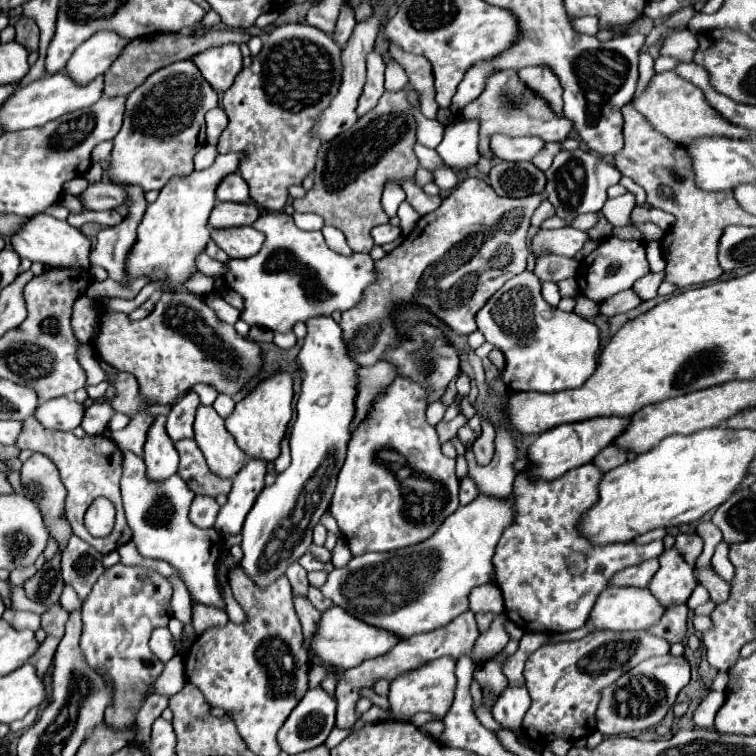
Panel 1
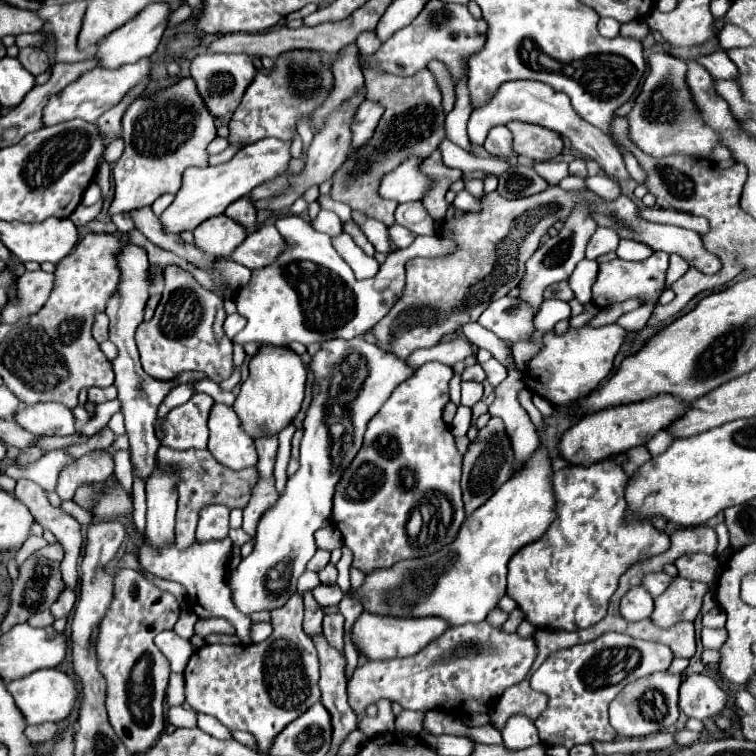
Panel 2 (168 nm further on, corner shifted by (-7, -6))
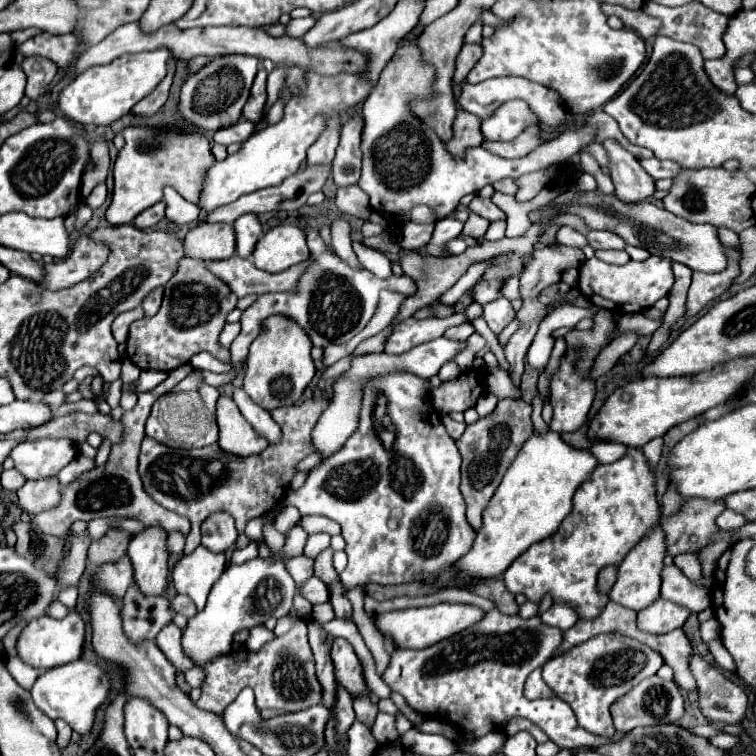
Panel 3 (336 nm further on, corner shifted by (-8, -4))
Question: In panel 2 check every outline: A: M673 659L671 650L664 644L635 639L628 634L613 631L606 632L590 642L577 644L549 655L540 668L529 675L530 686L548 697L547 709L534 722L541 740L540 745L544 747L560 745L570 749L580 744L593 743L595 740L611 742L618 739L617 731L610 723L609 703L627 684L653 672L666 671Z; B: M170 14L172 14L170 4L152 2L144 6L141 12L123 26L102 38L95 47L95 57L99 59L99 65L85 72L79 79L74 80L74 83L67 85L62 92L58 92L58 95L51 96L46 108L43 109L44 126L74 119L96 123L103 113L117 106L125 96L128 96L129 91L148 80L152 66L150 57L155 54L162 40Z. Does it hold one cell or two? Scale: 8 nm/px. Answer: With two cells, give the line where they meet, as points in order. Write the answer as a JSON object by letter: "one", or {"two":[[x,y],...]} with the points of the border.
{"A":"one","B":{"two":[[149,57],[145,56],[134,62],[112,68],[99,66]]}}

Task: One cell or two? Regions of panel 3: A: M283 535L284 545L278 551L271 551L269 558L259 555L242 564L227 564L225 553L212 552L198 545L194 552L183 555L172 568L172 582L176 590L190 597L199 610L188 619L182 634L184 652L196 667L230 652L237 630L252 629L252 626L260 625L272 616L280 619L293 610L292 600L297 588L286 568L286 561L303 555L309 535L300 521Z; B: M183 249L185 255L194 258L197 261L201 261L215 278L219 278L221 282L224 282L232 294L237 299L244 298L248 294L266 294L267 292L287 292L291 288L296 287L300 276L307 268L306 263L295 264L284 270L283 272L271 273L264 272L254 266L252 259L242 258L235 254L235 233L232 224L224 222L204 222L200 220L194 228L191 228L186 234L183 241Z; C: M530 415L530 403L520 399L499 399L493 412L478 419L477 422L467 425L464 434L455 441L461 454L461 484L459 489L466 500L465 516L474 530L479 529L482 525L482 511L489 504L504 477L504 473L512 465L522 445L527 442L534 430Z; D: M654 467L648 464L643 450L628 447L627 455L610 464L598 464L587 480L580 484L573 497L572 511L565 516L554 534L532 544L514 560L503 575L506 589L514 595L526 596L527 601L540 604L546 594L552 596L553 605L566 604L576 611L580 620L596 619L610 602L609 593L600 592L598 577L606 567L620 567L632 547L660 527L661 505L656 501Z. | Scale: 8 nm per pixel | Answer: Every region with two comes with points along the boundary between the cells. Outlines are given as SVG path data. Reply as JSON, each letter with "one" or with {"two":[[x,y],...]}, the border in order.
{"A":{"two":[[228,564],[213,583],[206,603],[199,611]]},"B":{"two":[[234,254],[219,260],[204,260],[202,262]]},"C":"one","D":"one"}

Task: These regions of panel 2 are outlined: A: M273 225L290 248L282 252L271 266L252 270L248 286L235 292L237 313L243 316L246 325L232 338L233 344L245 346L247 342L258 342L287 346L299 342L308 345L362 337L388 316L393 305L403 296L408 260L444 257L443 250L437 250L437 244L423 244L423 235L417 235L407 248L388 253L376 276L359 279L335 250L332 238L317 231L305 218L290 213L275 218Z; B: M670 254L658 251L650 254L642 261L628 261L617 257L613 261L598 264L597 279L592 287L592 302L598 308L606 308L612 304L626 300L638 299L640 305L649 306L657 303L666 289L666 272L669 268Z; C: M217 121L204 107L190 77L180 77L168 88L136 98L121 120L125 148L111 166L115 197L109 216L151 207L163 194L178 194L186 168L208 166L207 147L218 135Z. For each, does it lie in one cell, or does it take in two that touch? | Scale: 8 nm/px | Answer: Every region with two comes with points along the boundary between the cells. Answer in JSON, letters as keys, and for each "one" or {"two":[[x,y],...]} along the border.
{"A":"one","B":"one","C":"one"}

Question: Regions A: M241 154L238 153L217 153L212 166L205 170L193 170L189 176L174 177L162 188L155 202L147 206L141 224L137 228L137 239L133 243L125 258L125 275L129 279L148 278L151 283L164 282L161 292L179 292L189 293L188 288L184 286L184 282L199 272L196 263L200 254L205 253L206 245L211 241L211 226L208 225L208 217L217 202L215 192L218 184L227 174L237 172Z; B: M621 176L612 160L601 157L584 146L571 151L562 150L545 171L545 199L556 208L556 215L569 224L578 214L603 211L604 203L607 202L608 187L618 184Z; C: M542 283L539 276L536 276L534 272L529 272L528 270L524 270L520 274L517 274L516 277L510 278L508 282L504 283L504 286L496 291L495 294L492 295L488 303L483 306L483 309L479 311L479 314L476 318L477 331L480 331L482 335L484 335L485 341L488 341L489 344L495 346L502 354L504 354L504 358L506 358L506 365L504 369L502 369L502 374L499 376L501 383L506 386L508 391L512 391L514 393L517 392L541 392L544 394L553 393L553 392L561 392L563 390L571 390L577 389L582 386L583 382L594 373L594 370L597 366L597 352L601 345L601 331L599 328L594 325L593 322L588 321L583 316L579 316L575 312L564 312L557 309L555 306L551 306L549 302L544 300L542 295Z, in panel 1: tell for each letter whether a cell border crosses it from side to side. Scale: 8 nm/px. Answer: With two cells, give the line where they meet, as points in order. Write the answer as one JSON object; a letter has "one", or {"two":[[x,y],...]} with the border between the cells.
{"A":"one","B":"one","C":"one"}

